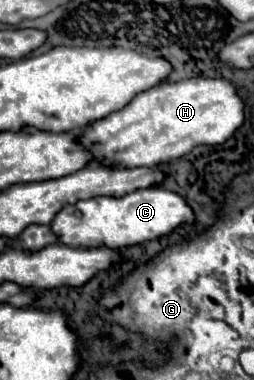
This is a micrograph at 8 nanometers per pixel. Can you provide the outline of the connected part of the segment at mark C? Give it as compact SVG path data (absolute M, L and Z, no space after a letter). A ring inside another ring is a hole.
M162 187L136 189L122 197L92 197L86 201L78 201L76 205L66 205L56 219L50 223L52 231L60 235L60 243L68 247L130 247L150 239L158 239L168 235L180 223L192 223L194 213L186 205L186 201ZM78 209L82 217L74 217L72 211Z

